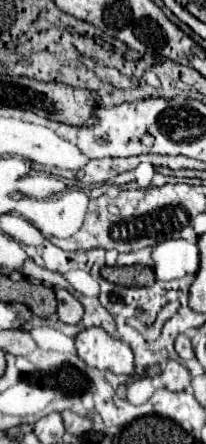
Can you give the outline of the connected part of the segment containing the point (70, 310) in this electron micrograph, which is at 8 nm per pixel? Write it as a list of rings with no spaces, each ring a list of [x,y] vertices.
[[[56,290],[56,298],[58,298],[58,318],[64,324],[78,324],[84,316],[84,308],[74,298],[74,294],[70,294],[68,290]]]

